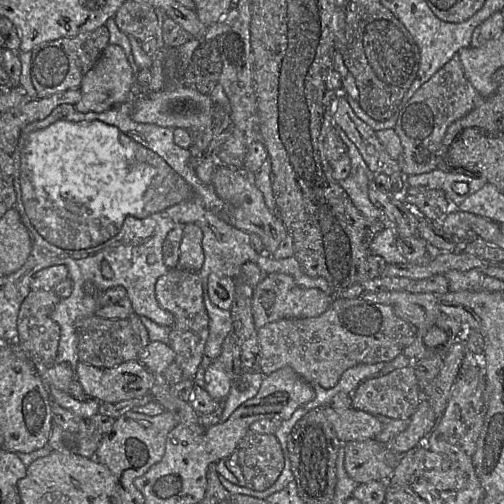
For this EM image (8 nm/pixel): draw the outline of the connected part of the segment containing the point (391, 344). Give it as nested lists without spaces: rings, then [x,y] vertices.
[[[334,297],[327,310],[319,316],[305,319],[281,319],[259,328],[257,335],[260,348],[260,371],[268,375],[288,366],[310,384],[331,388],[349,368],[359,364],[393,360],[414,341],[416,330],[415,326],[397,316],[389,305],[374,303],[361,297]]]

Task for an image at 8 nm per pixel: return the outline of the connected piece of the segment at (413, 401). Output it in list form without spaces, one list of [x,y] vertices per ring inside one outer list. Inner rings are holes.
[[[413,365],[395,369],[380,377],[363,381],[351,394],[352,407],[391,419],[410,419],[421,401],[421,388]]]

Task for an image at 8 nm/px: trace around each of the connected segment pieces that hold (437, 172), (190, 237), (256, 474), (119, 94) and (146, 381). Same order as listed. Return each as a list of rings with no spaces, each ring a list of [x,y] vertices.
[[[438,168],[427,173],[407,176],[407,185],[410,187],[443,190],[453,208],[457,208],[486,183],[487,181],[483,177],[449,173]]]
[[[191,223],[184,226],[176,269],[197,273],[202,268],[204,263],[202,239],[200,227]]]
[[[251,430],[228,458],[241,468],[246,487],[256,491],[273,485],[284,467],[284,453],[277,437]]]
[[[108,44],[94,67],[85,75],[81,84],[81,99],[74,105],[81,113],[104,112],[126,101],[135,75],[123,49]]]
[[[138,360],[112,368],[98,368],[79,361],[75,379],[89,398],[100,403],[117,403],[149,394],[153,373]]]

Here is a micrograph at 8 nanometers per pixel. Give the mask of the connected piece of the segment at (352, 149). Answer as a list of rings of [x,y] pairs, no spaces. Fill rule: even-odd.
[[[337,125],[334,128],[346,144],[348,156],[351,160],[351,170],[348,177],[338,181],[346,191],[355,207],[367,218],[384,219],[383,211],[376,207],[369,198],[369,184],[373,180],[373,173],[364,161],[357,146],[347,134]]]

